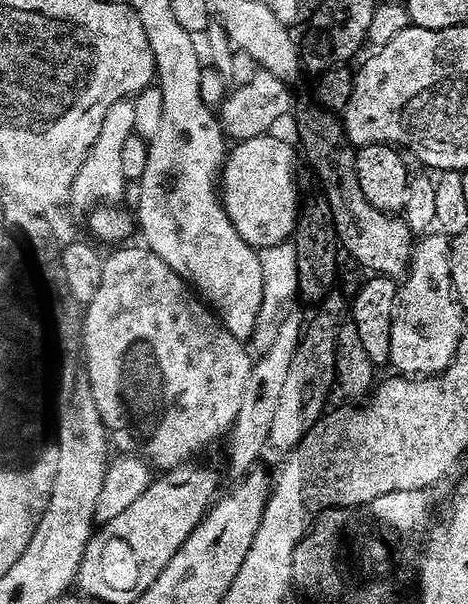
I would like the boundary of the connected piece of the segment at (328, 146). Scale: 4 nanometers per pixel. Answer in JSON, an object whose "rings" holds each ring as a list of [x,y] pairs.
{"rings":[[[335,111],[308,112],[304,116],[304,121],[300,124],[300,140],[304,143],[304,152],[308,155],[308,160],[312,163],[312,168],[316,171],[316,176],[320,179],[320,184],[324,187],[323,199],[332,217],[332,226],[336,233],[339,247],[349,252],[358,263],[364,268],[372,268],[373,273],[401,277],[408,266],[408,258],[412,255],[414,243],[414,232],[407,220],[397,218],[391,220],[389,213],[385,209],[377,208],[366,198],[362,192],[362,186],[358,182],[358,170],[356,169],[356,148],[348,140],[344,133],[344,125],[341,117]]]}

